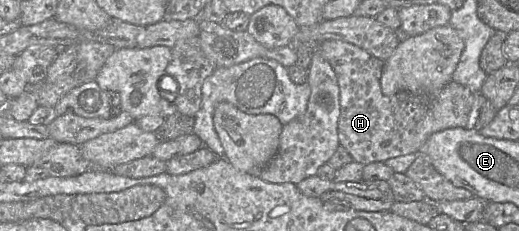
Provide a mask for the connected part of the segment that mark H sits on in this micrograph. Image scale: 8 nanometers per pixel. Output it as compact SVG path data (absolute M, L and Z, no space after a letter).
M329 39L318 44L337 77L340 94L338 139L353 160L363 165L417 153L428 136L449 128L466 128L475 94L450 81L429 93L399 91L384 95L380 79L384 61L351 43Z

